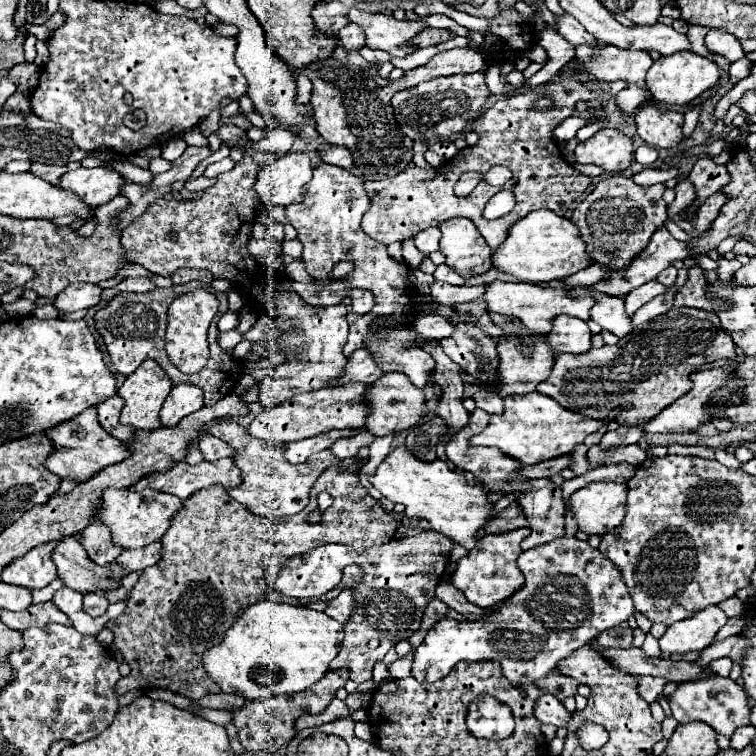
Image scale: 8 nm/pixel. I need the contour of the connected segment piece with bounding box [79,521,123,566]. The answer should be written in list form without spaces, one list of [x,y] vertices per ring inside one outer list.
[[[95,521],[91,527],[87,527],[81,533],[81,545],[87,549],[89,557],[96,564],[107,566],[122,553],[123,549],[111,541],[111,531],[101,525],[101,521]]]

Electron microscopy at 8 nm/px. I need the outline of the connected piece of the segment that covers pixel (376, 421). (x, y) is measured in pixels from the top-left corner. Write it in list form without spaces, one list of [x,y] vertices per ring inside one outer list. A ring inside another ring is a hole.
[[[385,373],[381,379],[377,379],[369,389],[367,389],[367,401],[369,401],[369,417],[367,417],[367,429],[375,437],[383,435],[399,435],[415,425],[421,423],[421,419],[429,413],[425,407],[425,393],[415,387],[407,375],[399,373]]]

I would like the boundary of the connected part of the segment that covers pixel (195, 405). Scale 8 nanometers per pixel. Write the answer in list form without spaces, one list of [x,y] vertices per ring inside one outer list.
[[[175,385],[165,399],[159,419],[163,427],[173,427],[177,425],[183,417],[187,417],[193,411],[199,411],[203,407],[203,391],[195,385]]]

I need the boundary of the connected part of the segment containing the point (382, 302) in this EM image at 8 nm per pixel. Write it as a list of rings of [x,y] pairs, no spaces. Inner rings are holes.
[[[319,163],[315,169],[321,169],[321,173],[315,173],[313,181],[307,185],[303,203],[295,203],[285,209],[287,219],[299,233],[297,239],[303,243],[305,269],[313,279],[327,285],[331,281],[331,269],[335,263],[351,261],[355,267],[343,277],[347,287],[369,289],[377,299],[377,307],[370,313],[360,315],[349,311],[347,314],[349,334],[343,353],[349,357],[355,350],[365,347],[364,337],[374,317],[389,317],[393,323],[406,324],[407,315],[419,309],[419,301],[411,295],[411,283],[407,281],[411,267],[389,257],[387,247],[367,237],[361,229],[361,217],[371,207],[371,201],[363,189],[363,179],[351,175],[347,169],[329,167],[327,163]]]

